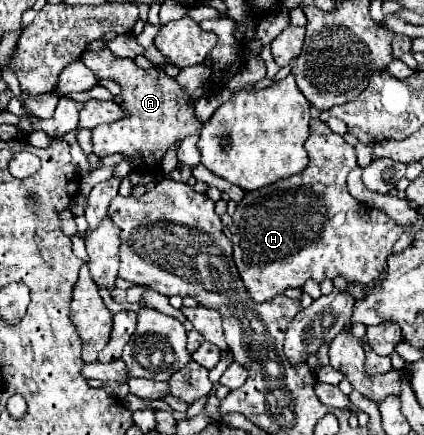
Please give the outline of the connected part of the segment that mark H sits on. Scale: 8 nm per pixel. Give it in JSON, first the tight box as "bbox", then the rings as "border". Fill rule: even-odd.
{"bbox":[230,118,402,302],"border":[[[320,118],[318,120],[312,120],[310,122],[310,136],[306,140],[306,150],[310,154],[310,162],[308,162],[308,168],[302,170],[300,174],[294,174],[290,178],[284,178],[284,180],[278,180],[270,186],[264,186],[264,188],[258,188],[258,190],[250,190],[250,192],[244,192],[244,198],[238,202],[236,206],[236,212],[234,212],[234,224],[230,228],[230,242],[232,242],[232,248],[234,248],[234,262],[238,266],[238,272],[244,280],[244,286],[246,290],[250,292],[250,296],[256,300],[256,302],[266,302],[266,300],[272,300],[276,294],[284,294],[286,288],[302,288],[306,280],[316,280],[316,282],[322,282],[322,280],[334,280],[336,276],[342,276],[348,284],[360,284],[364,290],[368,286],[378,286],[382,282],[382,276],[386,274],[386,258],[392,254],[392,246],[394,242],[400,238],[402,234],[402,226],[398,226],[386,212],[378,210],[378,208],[368,208],[368,206],[362,206],[356,198],[352,198],[348,194],[348,188],[346,188],[346,176],[352,168],[356,168],[356,152],[354,148],[340,136],[340,134],[334,134],[330,130],[330,126],[326,122],[322,122]]]}

